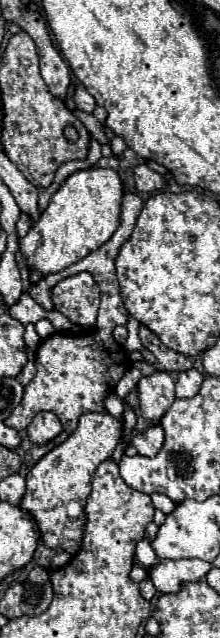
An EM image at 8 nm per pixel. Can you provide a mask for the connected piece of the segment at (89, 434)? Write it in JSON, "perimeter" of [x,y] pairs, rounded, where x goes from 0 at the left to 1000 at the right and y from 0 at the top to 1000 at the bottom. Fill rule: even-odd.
{"perimeter":[[[482,646],[373,649],[355,658],[345,677],[327,677],[300,693],[282,693],[273,699],[236,702],[218,712],[200,712],[127,740],[127,746],[118,746],[127,762],[118,762],[118,774],[109,774],[91,793],[164,812],[209,856],[300,862],[327,871],[364,862],[373,831],[309,828],[300,790],[327,784],[391,790],[436,730],[455,724],[509,718],[509,708],[555,687],[555,671],[564,671],[564,661]]]}

